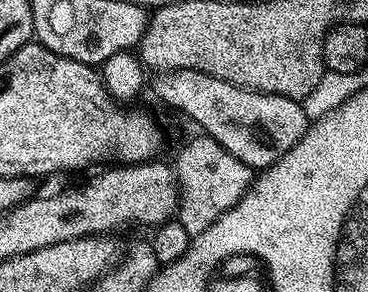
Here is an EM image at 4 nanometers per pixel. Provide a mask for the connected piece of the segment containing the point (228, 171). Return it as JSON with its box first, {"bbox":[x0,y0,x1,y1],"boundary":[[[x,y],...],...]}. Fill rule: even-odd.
{"bbox":[173,134,255,237],"boundary":[[[206,134],[189,141],[173,162],[176,185],[179,187],[177,221],[192,237],[199,235],[229,208],[239,202],[254,181],[255,172],[233,156],[223,145]]]}

